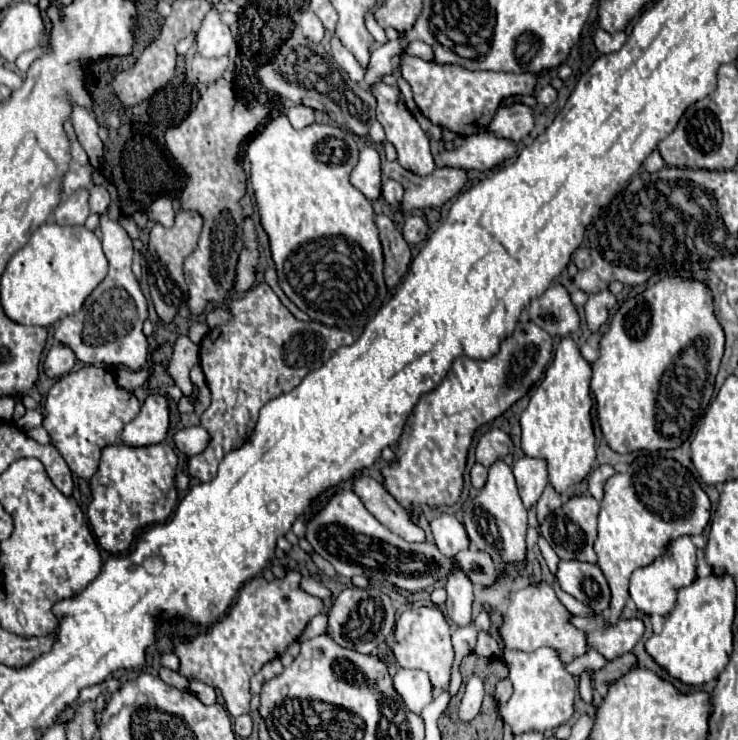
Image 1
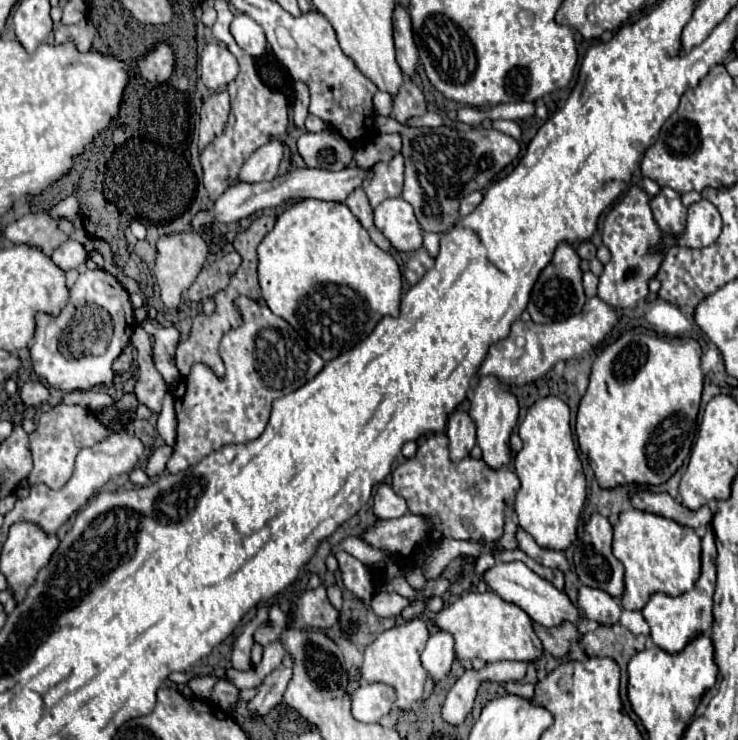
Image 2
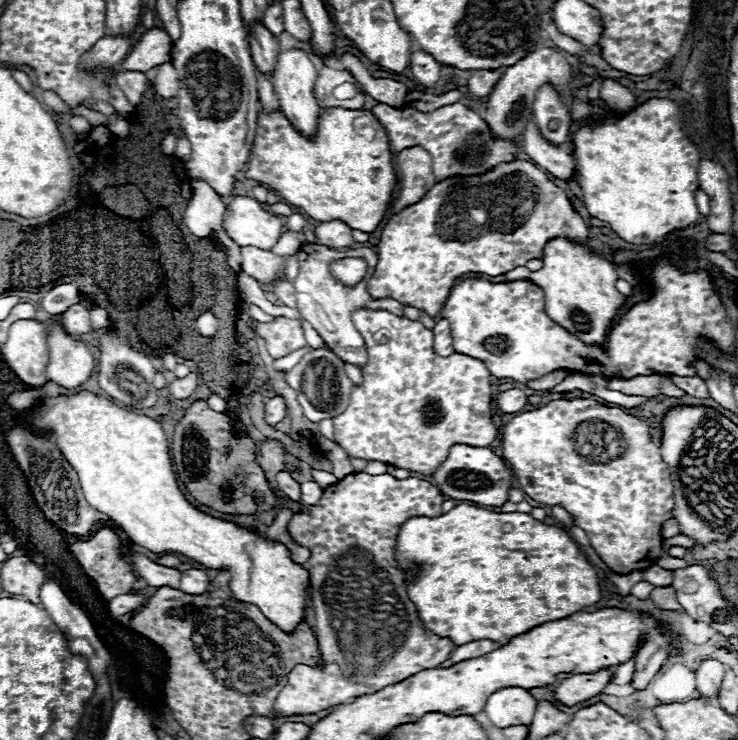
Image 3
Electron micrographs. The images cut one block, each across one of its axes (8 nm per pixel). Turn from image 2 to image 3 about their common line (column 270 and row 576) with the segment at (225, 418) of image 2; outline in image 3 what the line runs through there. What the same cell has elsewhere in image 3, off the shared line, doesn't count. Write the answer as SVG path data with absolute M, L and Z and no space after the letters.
M356 472L356 474L350 474L342 480L338 480L336 484L328 486L320 498L318 504L314 506L308 506L308 512L298 512L288 530L292 534L292 538L298 542L298 544L304 544L308 548L312 548L312 558L304 564L308 570L310 570L310 596L312 596L312 610L314 610L314 632L316 632L316 640L318 640L318 646L322 648L322 660L317 667L311 667L303 664L295 666L290 672L290 678L288 678L288 688L284 688L284 692L280 692L280 696L276 698L276 704L274 704L274 710L282 716L294 716L294 714L314 714L314 712L320 712L320 710L326 710L326 708L332 708L336 704L344 704L352 698L358 698L362 694L374 694L378 692L380 688L388 686L388 684L398 684L402 680L406 680L408 676L414 676L416 672L420 670L428 670L428 668L438 668L444 660L448 660L452 648L454 648L454 642L448 640L448 638L442 638L442 636L436 636L432 634L420 620L418 612L416 612L416 606L412 604L412 600L408 598L408 592L406 592L406 586L404 586L404 574L398 570L398 564L394 560L394 546L396 546L396 536L400 532L400 524L404 524L404 520L408 520L408 516L440 516L442 510L442 502L446 500L446 496L430 482L426 480L418 480L418 478L404 478L404 480L398 480L390 474L378 474L378 476L370 476L370 474L364 474L364 472Z

